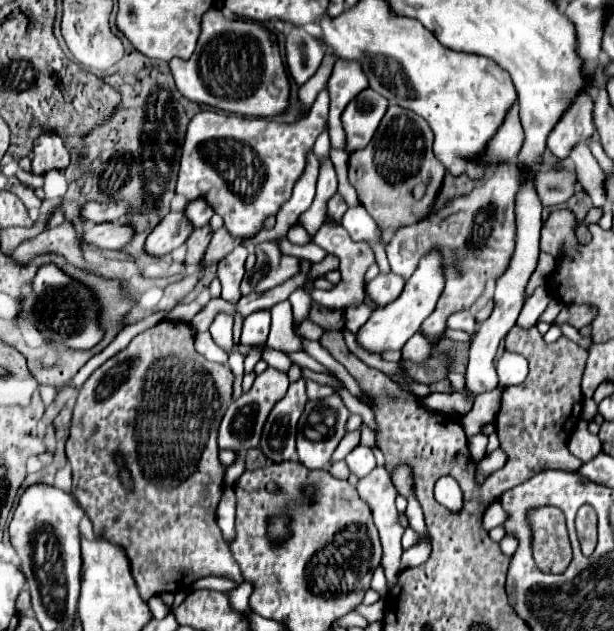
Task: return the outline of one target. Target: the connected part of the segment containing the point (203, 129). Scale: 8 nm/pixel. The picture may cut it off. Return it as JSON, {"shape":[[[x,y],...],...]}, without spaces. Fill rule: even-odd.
{"shape":[[[321,90],[311,106],[311,114],[295,124],[279,124],[265,118],[245,118],[227,116],[219,112],[199,112],[191,118],[183,142],[181,170],[177,180],[177,192],[185,196],[187,202],[203,198],[209,202],[215,214],[223,218],[223,226],[233,234],[233,238],[253,238],[261,228],[265,228],[267,216],[277,216],[281,206],[291,198],[295,182],[301,178],[307,166],[307,154],[313,150],[317,136],[327,126],[329,114],[329,94]]]}

